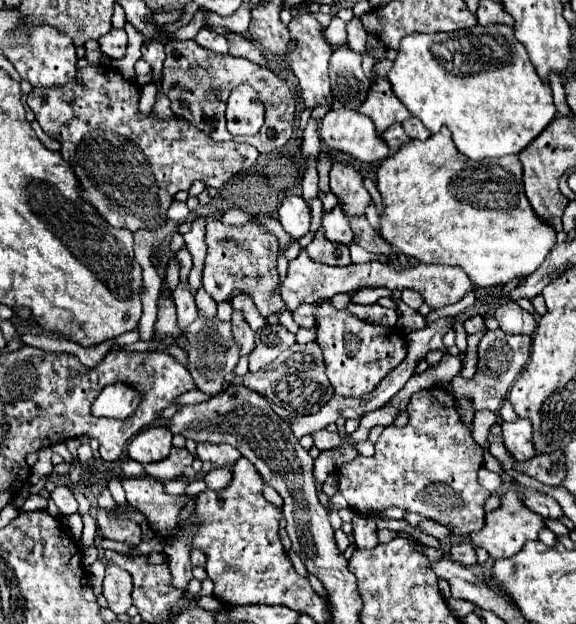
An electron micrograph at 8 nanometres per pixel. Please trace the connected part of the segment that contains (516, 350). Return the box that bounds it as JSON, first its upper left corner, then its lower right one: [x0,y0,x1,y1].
[450,329,532,413]

